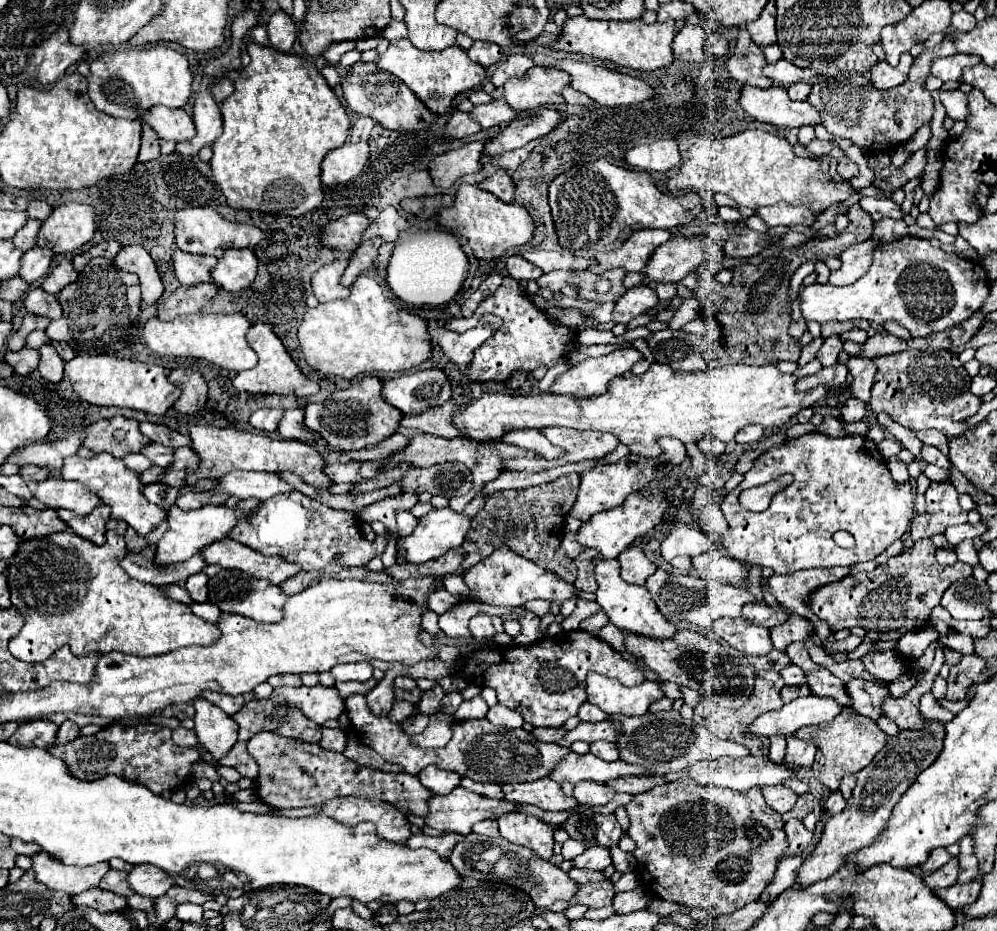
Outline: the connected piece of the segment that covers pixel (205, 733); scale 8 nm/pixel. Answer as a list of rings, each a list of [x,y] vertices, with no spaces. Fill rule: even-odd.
[[[203,698],[195,699],[193,706],[194,731],[199,738],[199,746],[203,746],[213,756],[215,768],[221,778],[225,778],[227,782],[237,782],[241,778],[239,772],[235,768],[219,764],[219,760],[227,754],[227,748],[233,748],[233,744],[237,742],[237,722]]]

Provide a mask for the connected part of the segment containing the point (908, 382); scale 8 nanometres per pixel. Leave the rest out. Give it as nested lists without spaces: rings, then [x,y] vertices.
[[[905,350],[899,354],[879,356],[873,364],[877,366],[877,374],[869,402],[871,412],[887,412],[895,422],[913,432],[937,428],[945,432],[947,438],[967,432],[963,420],[979,410],[981,398],[969,392],[971,378],[957,354],[949,350]]]

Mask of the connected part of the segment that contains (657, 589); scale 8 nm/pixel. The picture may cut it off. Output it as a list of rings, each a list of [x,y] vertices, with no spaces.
[[[657,570],[653,576],[647,578],[647,590],[651,592],[659,612],[673,624],[693,624],[697,628],[711,628],[713,622],[717,618],[735,618],[741,616],[741,608],[749,602],[753,602],[755,598],[751,596],[749,590],[741,590],[741,588],[733,588],[727,584],[719,584],[719,582],[707,582],[701,578],[693,578],[693,576],[681,576],[681,574],[671,574],[665,570]]]

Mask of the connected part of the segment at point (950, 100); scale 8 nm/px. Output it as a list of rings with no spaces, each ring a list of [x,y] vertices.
[[[959,90],[941,92],[941,102],[947,108],[947,116],[951,116],[953,120],[967,120],[969,106],[967,106],[967,96],[963,92]]]

